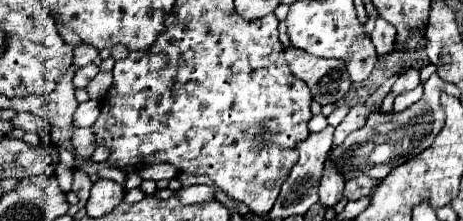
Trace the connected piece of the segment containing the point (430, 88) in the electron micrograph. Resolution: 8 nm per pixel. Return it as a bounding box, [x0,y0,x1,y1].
[329,73,447,181]

